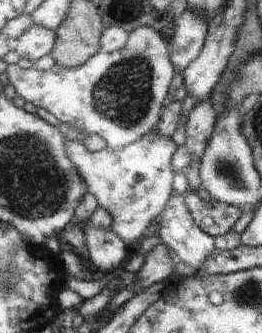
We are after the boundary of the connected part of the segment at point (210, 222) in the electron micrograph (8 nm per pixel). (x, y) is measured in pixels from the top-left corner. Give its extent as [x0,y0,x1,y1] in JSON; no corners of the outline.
[186,193,245,235]

